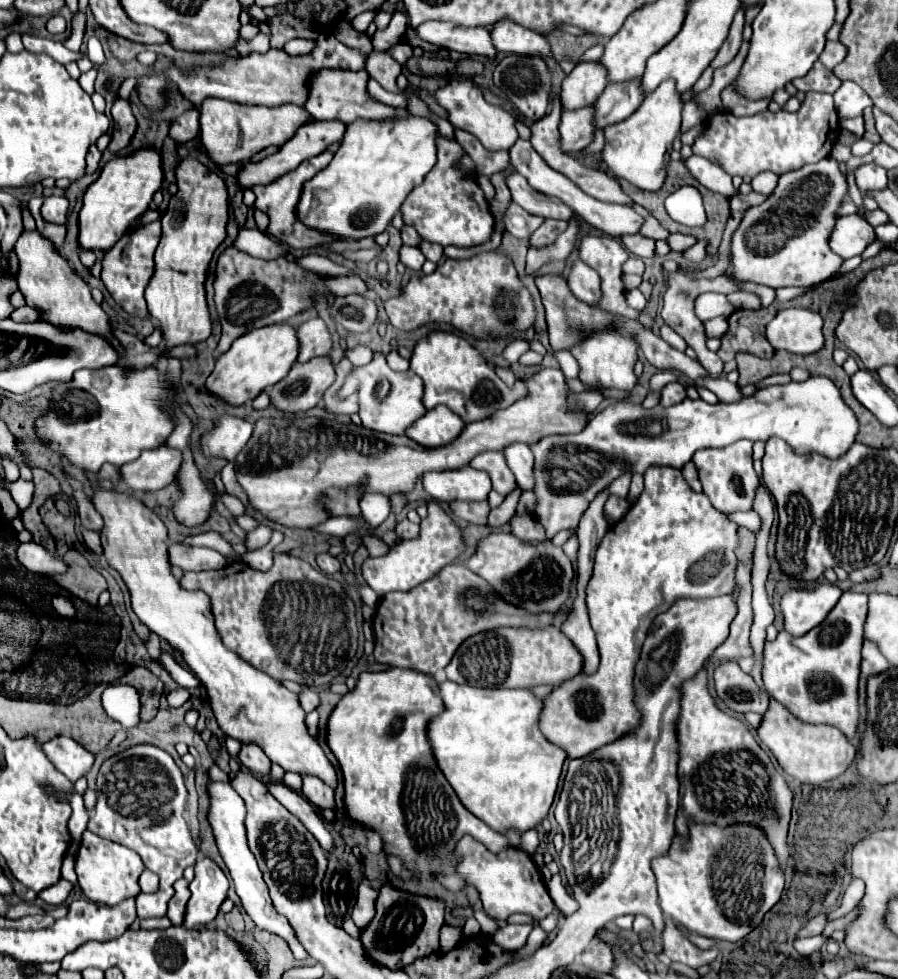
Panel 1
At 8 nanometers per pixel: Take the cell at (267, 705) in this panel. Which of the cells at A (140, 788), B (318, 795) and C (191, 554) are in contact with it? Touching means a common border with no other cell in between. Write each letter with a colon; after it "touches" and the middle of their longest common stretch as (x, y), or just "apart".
A: apart
B: touches (319, 779)
C: touches (169, 554)

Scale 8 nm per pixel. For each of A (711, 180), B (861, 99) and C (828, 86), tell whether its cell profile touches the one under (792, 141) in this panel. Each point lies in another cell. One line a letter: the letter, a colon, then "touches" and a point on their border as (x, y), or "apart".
A: touches (715, 163)
B: touches (834, 103)
C: touches (820, 92)

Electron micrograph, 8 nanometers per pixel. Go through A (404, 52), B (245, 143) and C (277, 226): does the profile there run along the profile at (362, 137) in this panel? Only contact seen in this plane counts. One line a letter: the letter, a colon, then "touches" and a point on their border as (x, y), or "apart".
A: apart
B: apart
C: touches (299, 200)

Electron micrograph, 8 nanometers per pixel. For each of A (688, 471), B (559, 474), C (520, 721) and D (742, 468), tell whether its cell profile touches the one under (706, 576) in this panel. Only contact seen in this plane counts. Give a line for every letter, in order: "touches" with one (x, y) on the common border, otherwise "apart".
A: touches (689, 485)
B: touches (663, 466)
C: touches (545, 736)
D: touches (712, 505)

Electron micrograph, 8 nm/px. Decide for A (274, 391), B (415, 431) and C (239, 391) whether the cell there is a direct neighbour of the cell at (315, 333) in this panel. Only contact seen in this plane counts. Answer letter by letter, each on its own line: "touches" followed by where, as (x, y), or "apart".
A: touches (311, 358)
B: apart
C: touches (297, 343)

